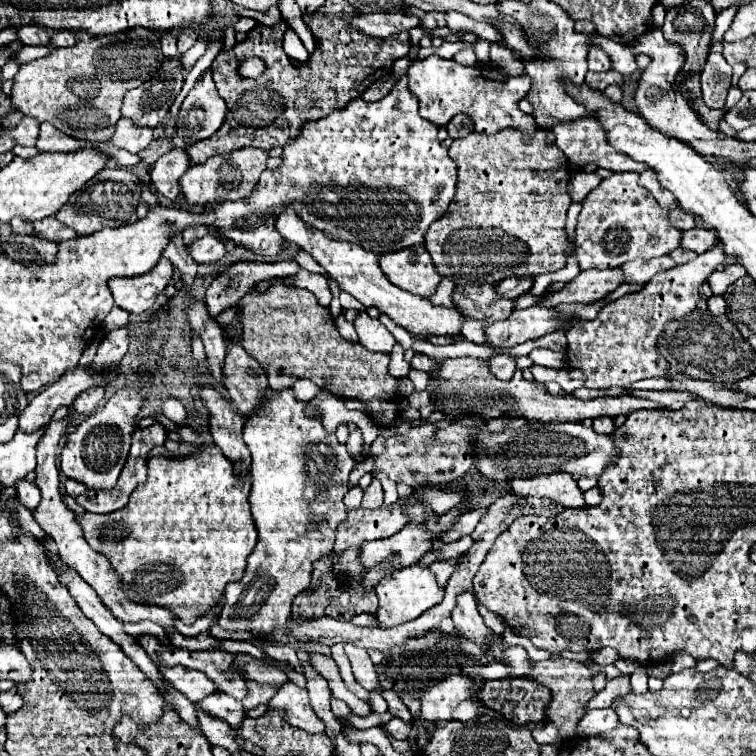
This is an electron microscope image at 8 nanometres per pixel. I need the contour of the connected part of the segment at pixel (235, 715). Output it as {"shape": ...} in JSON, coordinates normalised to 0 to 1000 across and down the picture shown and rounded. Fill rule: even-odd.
{"shape":[[[276,917],[274,922],[269,922],[266,927],[258,930],[263,938],[274,940],[276,946],[287,948],[287,951],[295,951],[300,956],[308,956],[313,962],[313,956],[324,948],[324,940],[321,940],[321,933],[313,930],[308,922],[298,919],[298,917]]]}

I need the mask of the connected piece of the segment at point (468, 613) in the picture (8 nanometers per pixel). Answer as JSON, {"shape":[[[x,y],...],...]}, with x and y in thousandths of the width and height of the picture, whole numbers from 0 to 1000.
{"shape":[[[610,784],[604,790],[604,803],[597,811],[597,819],[602,824],[604,840],[626,853],[631,853],[639,864],[644,861],[644,856],[655,853],[655,851],[665,851],[663,840],[655,840],[636,819],[631,800],[628,800],[628,790],[623,784]]]}

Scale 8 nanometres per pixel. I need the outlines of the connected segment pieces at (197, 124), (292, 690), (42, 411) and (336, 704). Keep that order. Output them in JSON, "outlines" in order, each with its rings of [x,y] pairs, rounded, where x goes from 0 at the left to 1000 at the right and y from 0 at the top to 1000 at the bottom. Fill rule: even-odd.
{"outlines":[[[[279,91],[258,110],[258,115],[245,128],[234,152],[234,181],[250,192],[263,184],[279,181],[298,160],[300,139],[290,128]]],[[[377,903],[374,909],[369,909],[353,935],[374,938],[377,954],[388,956],[390,962],[396,962],[406,970],[427,970],[430,967],[427,954],[417,946],[417,940],[409,933],[406,911],[398,911],[390,903]]],[[[157,483],[147,488],[147,493],[139,504],[134,504],[134,501],[120,499],[120,485],[97,485],[97,491],[89,491],[75,507],[65,509],[60,517],[49,520],[38,530],[33,544],[25,549],[25,567],[41,573],[41,570],[60,565],[67,557],[75,538],[81,538],[81,536],[94,538],[97,528],[107,517],[144,507],[152,501],[155,493],[157,493]]],[[[439,923],[437,933],[439,942],[442,943],[447,954],[451,954],[454,950],[458,950],[464,943],[463,937],[452,926]]]]}

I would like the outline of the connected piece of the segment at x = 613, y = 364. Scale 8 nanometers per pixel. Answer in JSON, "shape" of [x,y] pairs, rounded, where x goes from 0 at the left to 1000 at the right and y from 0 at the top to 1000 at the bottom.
{"shape":[[[948,321],[917,345],[866,364],[848,385],[800,403],[784,425],[761,427],[750,440],[750,478],[755,478],[755,488],[771,491],[774,512],[835,512],[840,504],[882,496],[885,480],[869,464],[869,446],[888,425],[917,414],[927,396],[925,380],[954,348],[959,348],[959,335],[954,332],[954,321]]]}

